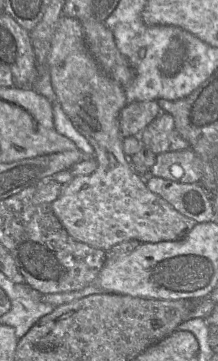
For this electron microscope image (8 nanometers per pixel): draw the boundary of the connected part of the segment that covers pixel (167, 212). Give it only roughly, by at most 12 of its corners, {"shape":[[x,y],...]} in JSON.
{"shape":[[78,19],[48,66],[97,168],[52,204],[78,242],[179,241],[196,222],[151,192],[123,151],[125,89]]}

